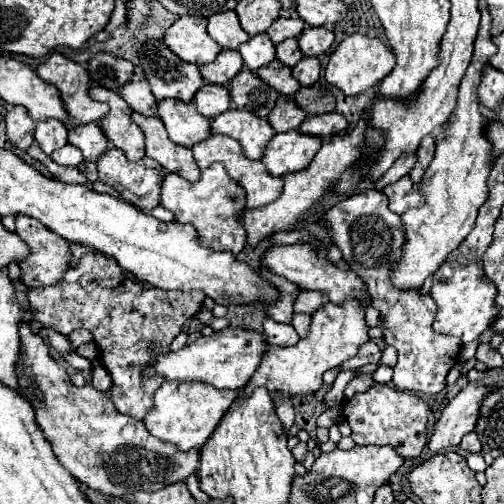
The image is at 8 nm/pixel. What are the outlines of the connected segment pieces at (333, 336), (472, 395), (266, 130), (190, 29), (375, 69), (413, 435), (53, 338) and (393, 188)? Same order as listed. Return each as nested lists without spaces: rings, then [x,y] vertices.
[[[348,299],[340,305],[338,303],[326,303],[326,307],[320,307],[320,311],[316,311],[312,315],[308,335],[304,339],[300,339],[296,345],[292,345],[292,347],[270,347],[266,343],[264,359],[262,359],[260,367],[256,369],[256,373],[252,375],[252,379],[248,381],[246,395],[254,387],[260,387],[260,385],[266,387],[272,397],[276,395],[276,391],[280,391],[286,397],[316,393],[322,385],[322,373],[324,371],[338,367],[342,361],[356,355],[356,351],[360,349],[362,343],[370,341],[364,315],[366,315],[366,309],[362,307],[362,303],[358,299]]]
[[[466,385],[440,413],[436,423],[432,425],[432,435],[428,439],[428,449],[432,453],[440,453],[442,449],[456,447],[460,439],[470,433],[478,419],[478,407],[486,393],[492,387],[484,385]]]
[[[228,109],[212,119],[212,133],[228,135],[240,141],[242,151],[248,159],[260,159],[274,131],[268,121],[252,115],[244,109]]]
[[[186,15],[172,23],[164,35],[164,43],[180,55],[180,59],[196,65],[204,65],[216,59],[220,45],[208,37],[206,19],[198,15]]]
[[[354,33],[350,37],[346,37],[336,51],[330,55],[328,67],[326,67],[326,81],[334,87],[338,87],[344,95],[358,95],[364,93],[366,89],[374,87],[376,83],[380,83],[396,65],[396,59],[392,55],[392,51],[380,41],[380,39],[370,39],[366,35]]]
[[[374,383],[366,393],[344,399],[342,417],[348,421],[356,445],[392,445],[404,459],[418,457],[428,439],[428,405],[418,395],[410,391],[394,391],[390,385]]]
[[[48,329],[48,339],[50,339],[50,345],[58,351],[58,353],[70,353],[72,351],[72,345],[70,345],[70,339]]]
[[[404,175],[396,183],[384,187],[382,193],[390,201],[390,211],[394,211],[398,215],[402,215],[404,211],[408,211],[412,207],[422,207],[424,205],[424,197],[418,193],[418,185],[408,175]]]

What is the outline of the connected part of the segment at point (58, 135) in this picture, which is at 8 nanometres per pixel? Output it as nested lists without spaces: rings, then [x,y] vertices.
[[[46,119],[36,123],[34,139],[38,141],[44,153],[52,153],[54,149],[60,149],[66,143],[66,135],[68,135],[68,129],[58,119]]]

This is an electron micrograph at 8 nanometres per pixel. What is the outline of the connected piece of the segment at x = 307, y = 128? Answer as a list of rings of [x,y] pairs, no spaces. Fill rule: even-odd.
[[[322,113],[306,117],[300,125],[300,131],[306,135],[318,135],[318,137],[330,137],[336,133],[342,133],[348,127],[348,121],[340,113]]]

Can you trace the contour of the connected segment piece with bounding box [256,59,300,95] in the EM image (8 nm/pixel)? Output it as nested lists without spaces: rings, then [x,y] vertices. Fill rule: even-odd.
[[[272,61],[266,67],[260,67],[256,73],[264,83],[268,83],[272,89],[276,89],[280,95],[294,95],[300,89],[300,83],[292,77],[290,67],[286,67],[280,61]]]

